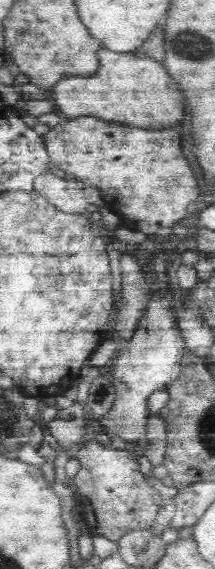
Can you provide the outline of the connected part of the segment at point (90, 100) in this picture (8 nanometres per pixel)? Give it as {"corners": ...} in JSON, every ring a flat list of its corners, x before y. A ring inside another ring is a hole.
{"corners":[[99,50,100,72,88,78,68,77,60,80,52,98,59,105,64,119,78,117,98,118,101,121,118,122,132,128,174,128,184,118,184,104,180,86,168,76,164,66,150,58,136,58,132,53]]}

